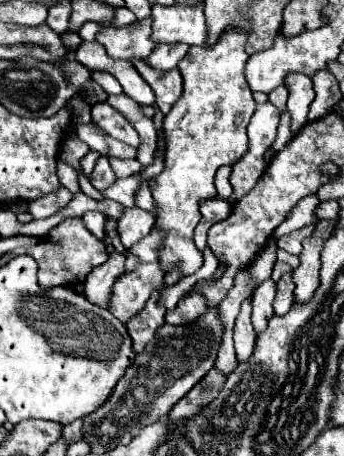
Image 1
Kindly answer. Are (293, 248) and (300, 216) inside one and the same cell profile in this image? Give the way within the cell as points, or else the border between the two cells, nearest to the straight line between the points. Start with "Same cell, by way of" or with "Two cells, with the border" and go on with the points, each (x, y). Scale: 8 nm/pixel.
Two cells, with the border (275, 239), (281, 238), (282, 236), (287, 236), (288, 234), (291, 234), (296, 230), (305, 228), (306, 226), (315, 225)

